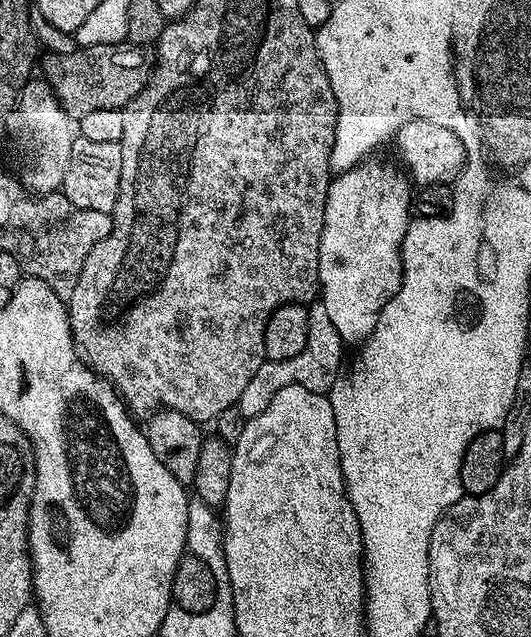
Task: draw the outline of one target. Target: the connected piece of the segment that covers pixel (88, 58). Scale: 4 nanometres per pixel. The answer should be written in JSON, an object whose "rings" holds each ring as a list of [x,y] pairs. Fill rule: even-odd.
{"rings":[[[94,44],[93,46],[82,46],[69,49],[67,52],[49,53],[48,59],[43,59],[42,78],[48,82],[50,88],[56,94],[57,100],[67,114],[73,119],[80,119],[86,116],[86,112],[98,112],[98,108],[114,108],[123,110],[138,92],[142,92],[148,85],[154,69],[153,59],[149,51],[144,48],[137,48],[131,44]]]}

